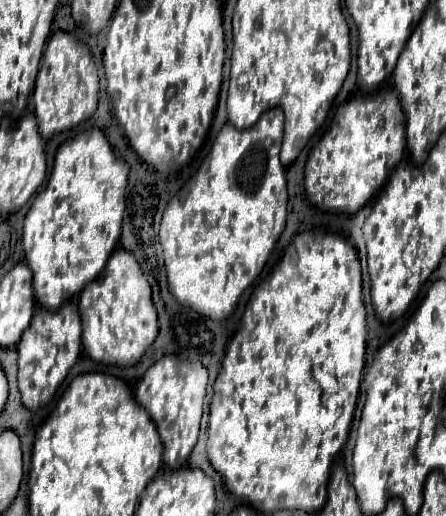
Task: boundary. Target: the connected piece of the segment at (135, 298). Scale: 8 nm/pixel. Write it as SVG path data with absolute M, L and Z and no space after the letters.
M123 247L115 249L103 273L97 277L97 281L85 285L85 289L79 295L79 315L83 321L83 349L93 361L127 367L127 365L135 365L141 359L145 349L155 341L159 325L157 325L157 313L153 307L153 301L151 301L151 287L131 251L125 251Z

